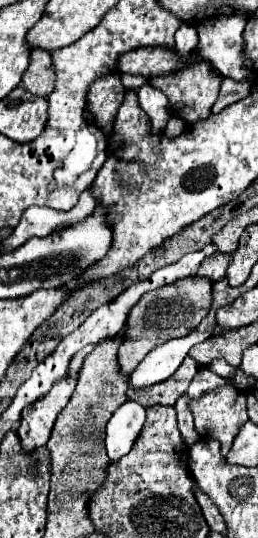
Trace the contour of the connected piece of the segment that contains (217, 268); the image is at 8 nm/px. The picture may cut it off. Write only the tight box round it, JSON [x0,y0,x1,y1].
[198,253,230,283]

